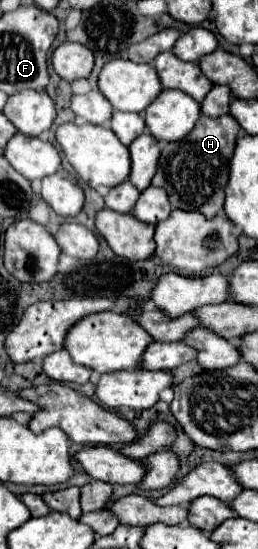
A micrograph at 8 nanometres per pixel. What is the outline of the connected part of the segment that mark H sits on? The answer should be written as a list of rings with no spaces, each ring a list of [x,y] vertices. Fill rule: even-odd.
[[[202,115],[202,119],[198,119],[198,127],[194,127],[186,139],[162,143],[162,155],[154,175],[154,185],[166,189],[172,207],[184,211],[200,211],[206,215],[206,219],[212,219],[218,211],[222,211],[224,189],[230,175],[230,159],[234,155],[240,131],[242,129],[232,115],[222,115],[218,119]]]

